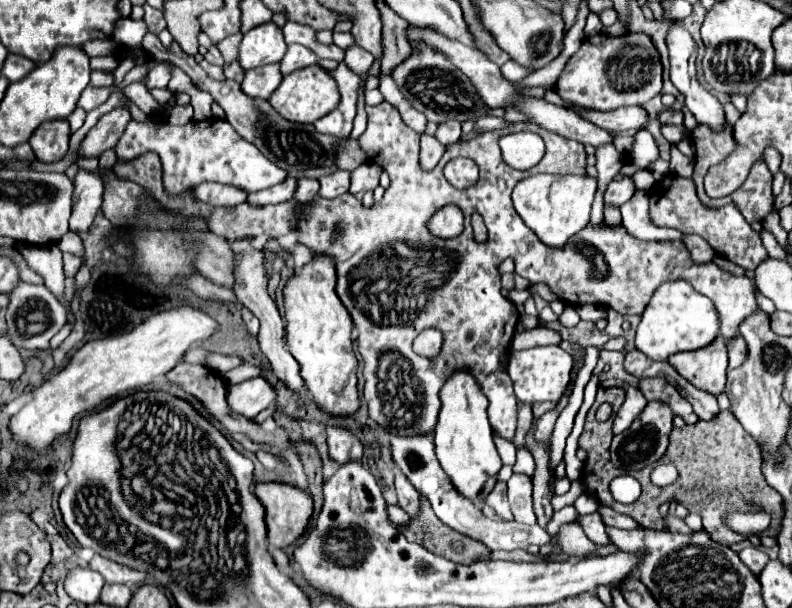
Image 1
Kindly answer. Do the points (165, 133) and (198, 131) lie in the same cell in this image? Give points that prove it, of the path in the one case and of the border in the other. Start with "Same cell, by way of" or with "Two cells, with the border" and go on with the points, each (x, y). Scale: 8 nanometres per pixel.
Same cell, by way of (190, 141)

